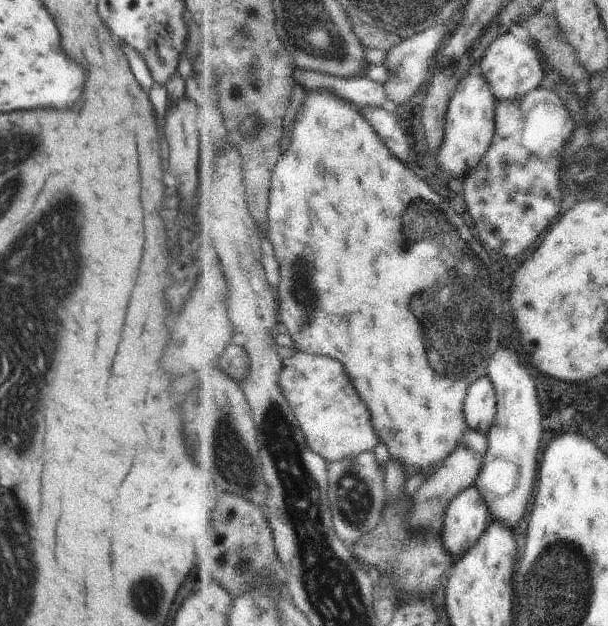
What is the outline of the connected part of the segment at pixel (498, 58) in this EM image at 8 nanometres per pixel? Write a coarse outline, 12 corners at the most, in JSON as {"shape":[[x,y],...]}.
{"shape":[[510,32],[478,69],[499,102],[526,97],[546,77],[540,53]]}

